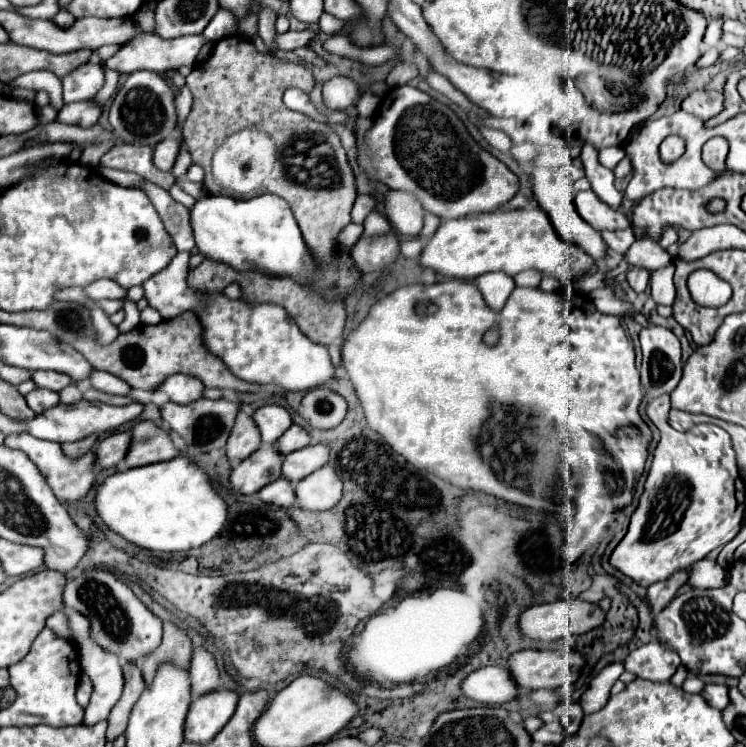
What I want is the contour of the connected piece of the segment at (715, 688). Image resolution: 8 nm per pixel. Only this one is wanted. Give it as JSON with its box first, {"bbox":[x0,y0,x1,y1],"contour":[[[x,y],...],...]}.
{"bbox":[702,684,730,710],"contour":[[[708,684],[702,692],[702,696],[706,698],[706,702],[710,702],[710,706],[718,708],[718,710],[724,710],[730,702],[728,698],[728,688],[722,686],[722,684]]]}

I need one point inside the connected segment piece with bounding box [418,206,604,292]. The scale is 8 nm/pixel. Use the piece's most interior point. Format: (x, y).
(515, 240)

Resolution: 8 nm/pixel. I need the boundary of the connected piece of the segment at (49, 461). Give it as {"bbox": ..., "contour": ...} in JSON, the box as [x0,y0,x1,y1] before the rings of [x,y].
{"bbox":[4,434,96,502],"contour":[[[10,434],[10,436],[6,436],[4,444],[8,448],[22,450],[38,466],[38,470],[44,474],[44,478],[50,484],[50,488],[56,494],[56,498],[62,500],[62,502],[78,502],[78,500],[82,500],[90,492],[94,482],[96,482],[96,458],[94,458],[94,450],[88,450],[84,456],[72,460],[72,458],[68,458],[62,452],[58,442],[38,440],[38,438],[30,436],[30,434]]]}

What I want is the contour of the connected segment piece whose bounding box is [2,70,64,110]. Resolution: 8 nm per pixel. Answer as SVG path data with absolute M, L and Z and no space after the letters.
M40 70L40 72L28 72L18 76L16 80L10 82L10 88L6 88L2 95L10 95L15 88L26 88L26 90L46 90L50 94L50 104L60 110L64 106L62 100L62 82L58 76L54 76L52 72Z

